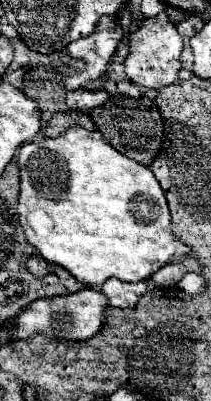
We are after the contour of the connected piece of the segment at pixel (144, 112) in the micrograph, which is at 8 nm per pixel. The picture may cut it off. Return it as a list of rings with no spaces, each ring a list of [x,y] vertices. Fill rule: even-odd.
[[[127,37],[119,43],[113,61],[109,63],[109,67],[105,69],[105,73],[109,75],[105,83],[101,81],[93,81],[87,83],[87,89],[99,89],[105,87],[109,93],[109,101],[103,107],[97,107],[91,111],[91,119],[95,121],[97,129],[101,131],[101,135],[123,155],[131,157],[137,163],[143,165],[151,165],[151,161],[161,153],[161,141],[163,141],[163,117],[161,111],[157,109],[157,105],[149,99],[149,97],[141,97],[141,87],[137,87],[135,83],[129,81],[129,77],[123,71],[123,61],[127,57]]]

